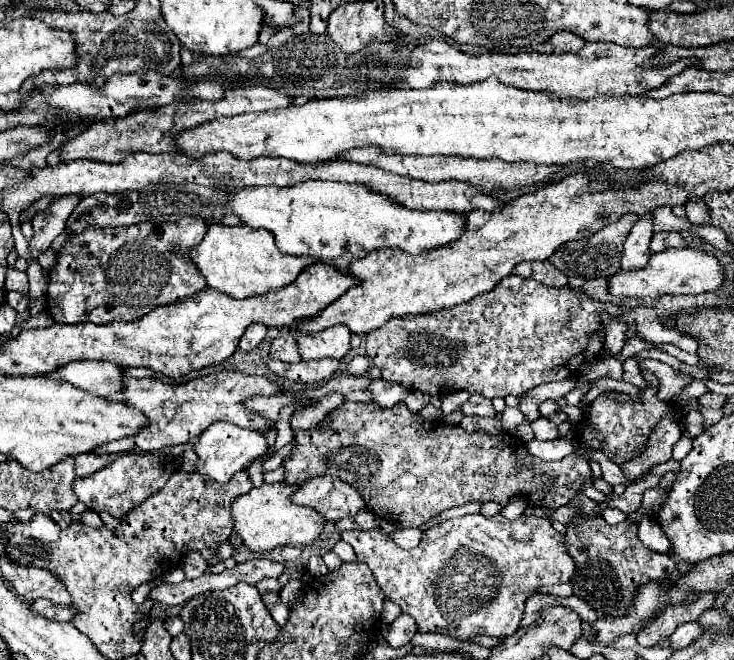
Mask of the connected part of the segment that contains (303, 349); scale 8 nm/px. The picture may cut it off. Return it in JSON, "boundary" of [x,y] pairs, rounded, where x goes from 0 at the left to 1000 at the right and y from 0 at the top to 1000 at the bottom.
{"boundary":[[[405,489],[394,495],[405,517],[405,529],[410,544],[440,544],[440,541],[454,541],[454,544],[467,544],[475,535],[475,511],[478,502],[470,492],[454,492],[448,498],[440,498],[440,505],[418,508],[405,502]]]}

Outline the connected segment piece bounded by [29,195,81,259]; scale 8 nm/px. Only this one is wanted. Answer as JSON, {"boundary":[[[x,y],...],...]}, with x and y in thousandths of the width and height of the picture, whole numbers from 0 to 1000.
{"boundary":[[[86,295],[86,298],[78,298],[59,323],[45,329],[42,338],[45,338],[48,353],[45,353],[45,362],[40,365],[40,377],[45,377],[42,380],[45,392],[56,380],[61,380],[80,353],[86,353],[89,338],[91,338],[97,320],[105,314],[108,305],[110,305],[110,295]]]}

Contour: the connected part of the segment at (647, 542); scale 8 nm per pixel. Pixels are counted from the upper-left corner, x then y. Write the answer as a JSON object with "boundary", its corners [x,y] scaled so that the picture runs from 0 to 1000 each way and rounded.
{"boundary":[[[879,780],[876,789],[871,792],[871,817],[881,832],[887,832],[892,838],[911,838],[914,823],[906,814],[906,808],[901,805],[898,792],[890,786],[890,780]]]}

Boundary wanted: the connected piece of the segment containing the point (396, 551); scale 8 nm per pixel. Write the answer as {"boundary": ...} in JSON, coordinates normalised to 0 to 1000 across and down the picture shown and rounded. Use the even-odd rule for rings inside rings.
{"boundary":[[[655,777],[612,786],[582,802],[574,823],[563,832],[546,832],[519,802],[470,805],[465,808],[465,820],[473,820],[484,832],[486,847],[505,862],[525,905],[538,911],[549,929],[560,932],[568,941],[571,956],[593,956],[628,971],[636,971],[650,959],[680,968],[699,962],[707,953],[715,911],[737,889],[775,883],[783,868],[783,847],[775,841],[767,811],[753,802],[748,786],[726,780],[710,780],[702,789],[693,789],[685,780],[661,783]]]}

